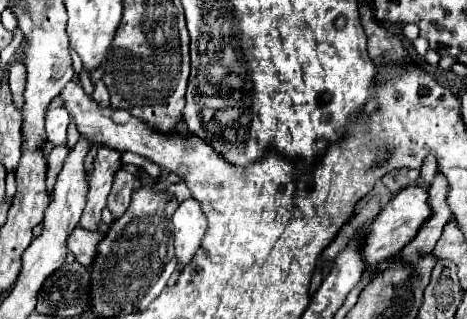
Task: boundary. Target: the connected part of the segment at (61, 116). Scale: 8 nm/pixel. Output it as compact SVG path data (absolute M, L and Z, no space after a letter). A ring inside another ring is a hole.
M57 107L57 109L51 109L47 113L47 119L45 119L45 131L47 131L47 139L51 145L61 145L65 143L67 139L67 125L69 125L71 117L67 113L65 107Z

